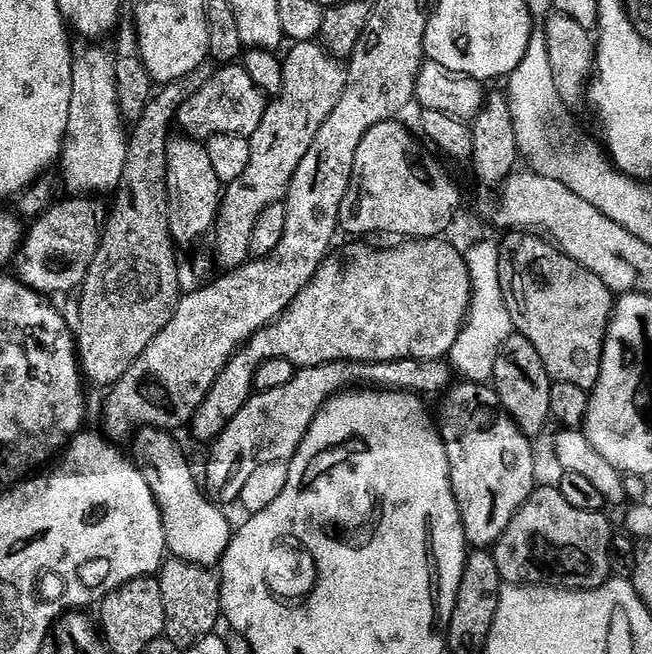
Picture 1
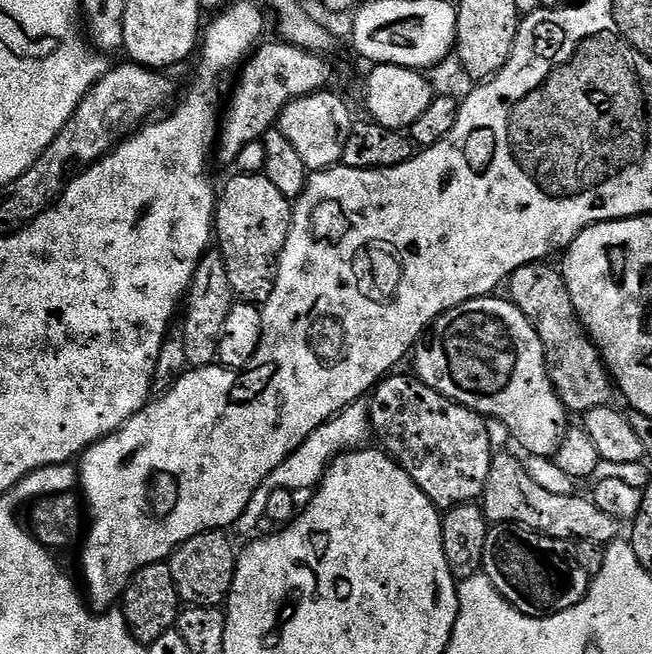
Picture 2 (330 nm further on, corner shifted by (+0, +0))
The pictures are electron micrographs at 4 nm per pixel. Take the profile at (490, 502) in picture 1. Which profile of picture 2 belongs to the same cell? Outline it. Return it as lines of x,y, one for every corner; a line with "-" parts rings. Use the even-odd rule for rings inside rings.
389,374
372,389
367,401
371,435
380,439
379,447
398,461
402,470
414,478
418,490
430,498
437,510
447,510
459,504
479,501
490,478
490,466
494,455
492,436
488,433
489,421
474,410
446,398
438,390
430,390
421,380
408,376

